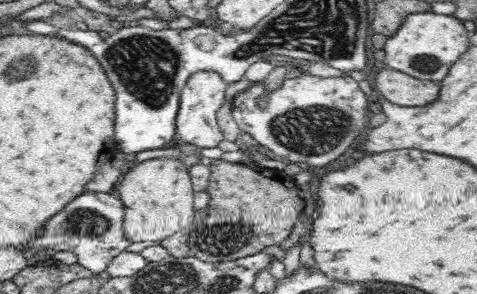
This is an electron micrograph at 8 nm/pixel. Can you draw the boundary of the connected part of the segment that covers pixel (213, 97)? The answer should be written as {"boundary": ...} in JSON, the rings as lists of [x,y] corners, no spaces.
{"boundary":[[[202,72],[190,76],[182,89],[178,112],[175,116],[175,144],[212,148],[222,142],[223,133],[218,126],[218,110],[224,106],[225,86],[226,82],[214,73]]]}

